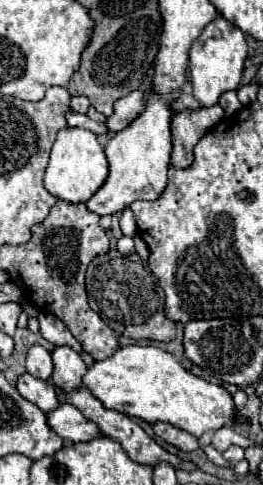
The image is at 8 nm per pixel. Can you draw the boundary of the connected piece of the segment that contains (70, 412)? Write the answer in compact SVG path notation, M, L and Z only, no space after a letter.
M64 403L60 405L56 411L50 411L48 415L48 423L50 427L66 441L72 443L84 443L84 441L92 441L96 437L100 437L100 429L94 421L86 419L74 405Z

